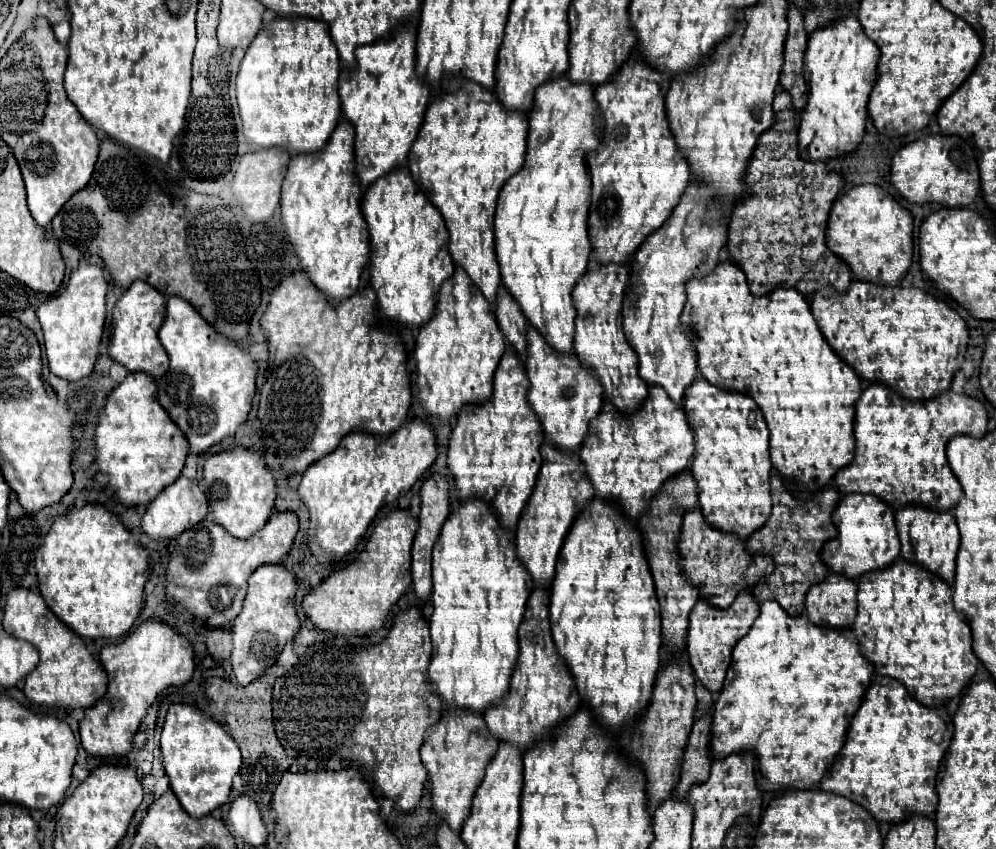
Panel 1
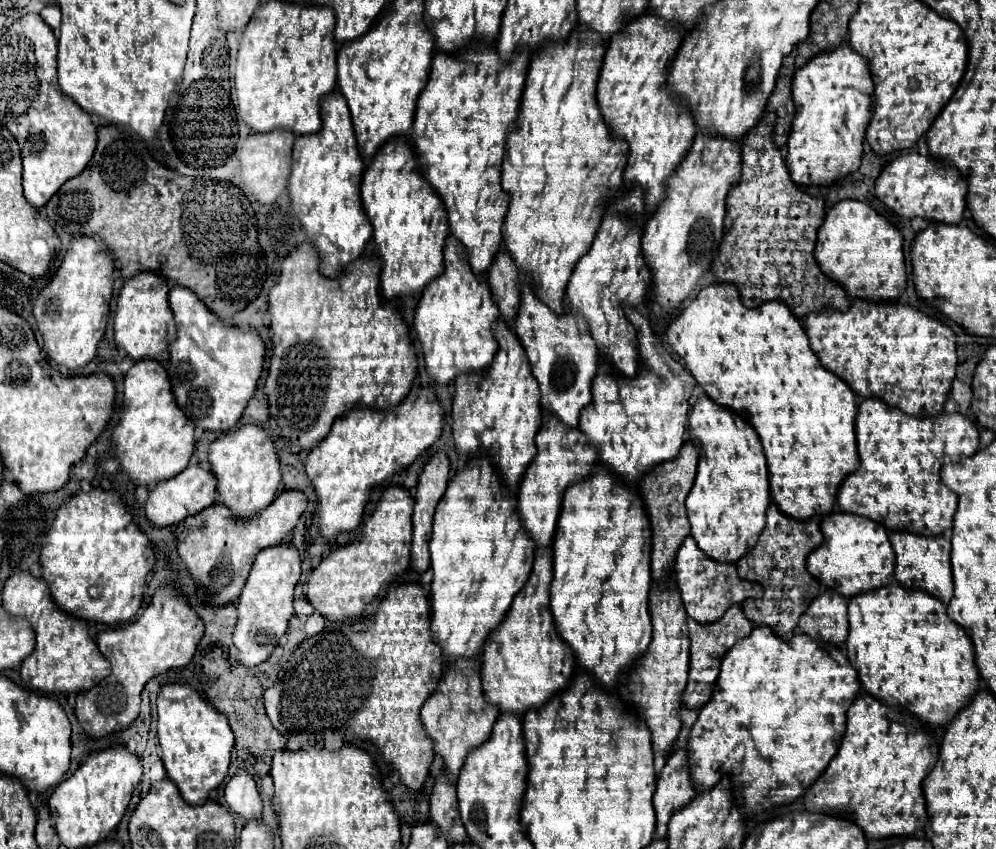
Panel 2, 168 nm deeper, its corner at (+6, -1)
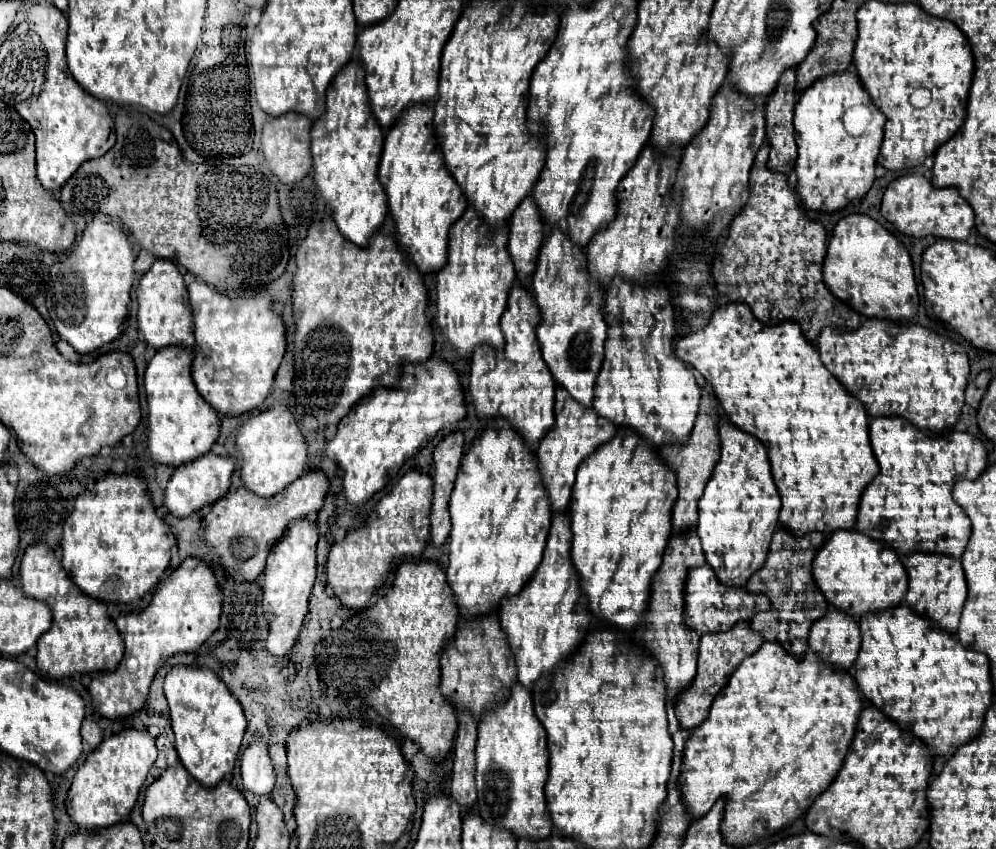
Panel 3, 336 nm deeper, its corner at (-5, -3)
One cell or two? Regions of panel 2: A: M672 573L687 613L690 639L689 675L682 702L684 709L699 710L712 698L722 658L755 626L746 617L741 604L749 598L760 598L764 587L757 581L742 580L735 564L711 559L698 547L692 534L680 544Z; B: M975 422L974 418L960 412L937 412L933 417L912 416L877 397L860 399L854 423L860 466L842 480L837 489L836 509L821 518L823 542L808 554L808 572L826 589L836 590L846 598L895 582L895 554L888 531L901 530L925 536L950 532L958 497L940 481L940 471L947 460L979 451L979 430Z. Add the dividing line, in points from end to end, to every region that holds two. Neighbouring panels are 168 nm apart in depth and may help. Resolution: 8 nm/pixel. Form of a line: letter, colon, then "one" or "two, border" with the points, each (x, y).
A: two, border (740, 604), (733, 604), (720, 618), (711, 622), (699, 622), (690, 616), (687, 617)
B: two, border (836, 509), (867, 516), (878, 521), (887, 531)

